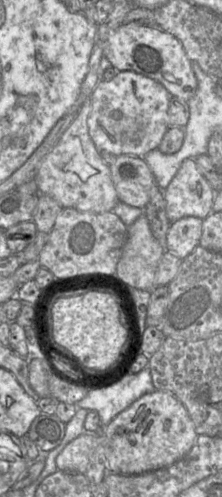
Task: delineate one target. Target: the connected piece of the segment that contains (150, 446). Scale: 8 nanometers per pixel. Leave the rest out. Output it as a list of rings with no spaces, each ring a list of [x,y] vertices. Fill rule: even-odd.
[[[154,390],[141,396],[99,433],[103,436],[109,473],[123,475],[138,475],[173,465],[188,454],[198,436],[194,423],[182,402],[172,393],[163,390]]]

